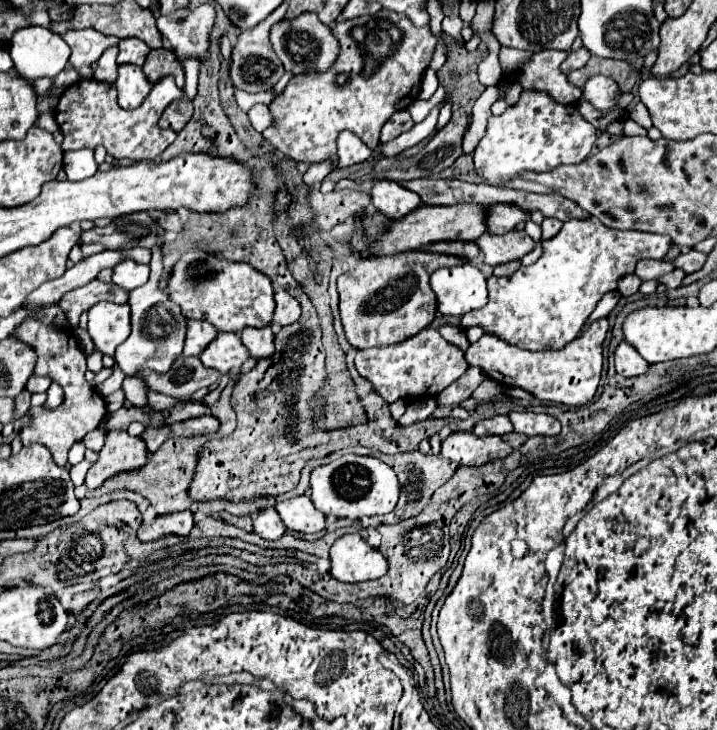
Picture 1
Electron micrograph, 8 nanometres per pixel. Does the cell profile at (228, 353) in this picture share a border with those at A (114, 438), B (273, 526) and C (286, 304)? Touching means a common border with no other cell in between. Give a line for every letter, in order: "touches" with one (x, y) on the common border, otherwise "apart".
A: apart
B: apart
C: apart

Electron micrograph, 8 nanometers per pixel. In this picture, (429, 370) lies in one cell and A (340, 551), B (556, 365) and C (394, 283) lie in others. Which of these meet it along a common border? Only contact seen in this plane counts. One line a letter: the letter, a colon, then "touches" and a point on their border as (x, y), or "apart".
A: apart
B: touches (466, 359)
C: touches (396, 343)

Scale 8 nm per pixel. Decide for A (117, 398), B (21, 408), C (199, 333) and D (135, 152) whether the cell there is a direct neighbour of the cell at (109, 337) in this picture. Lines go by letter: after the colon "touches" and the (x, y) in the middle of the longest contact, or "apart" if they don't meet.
A: apart
B: apart
C: apart
D: apart

